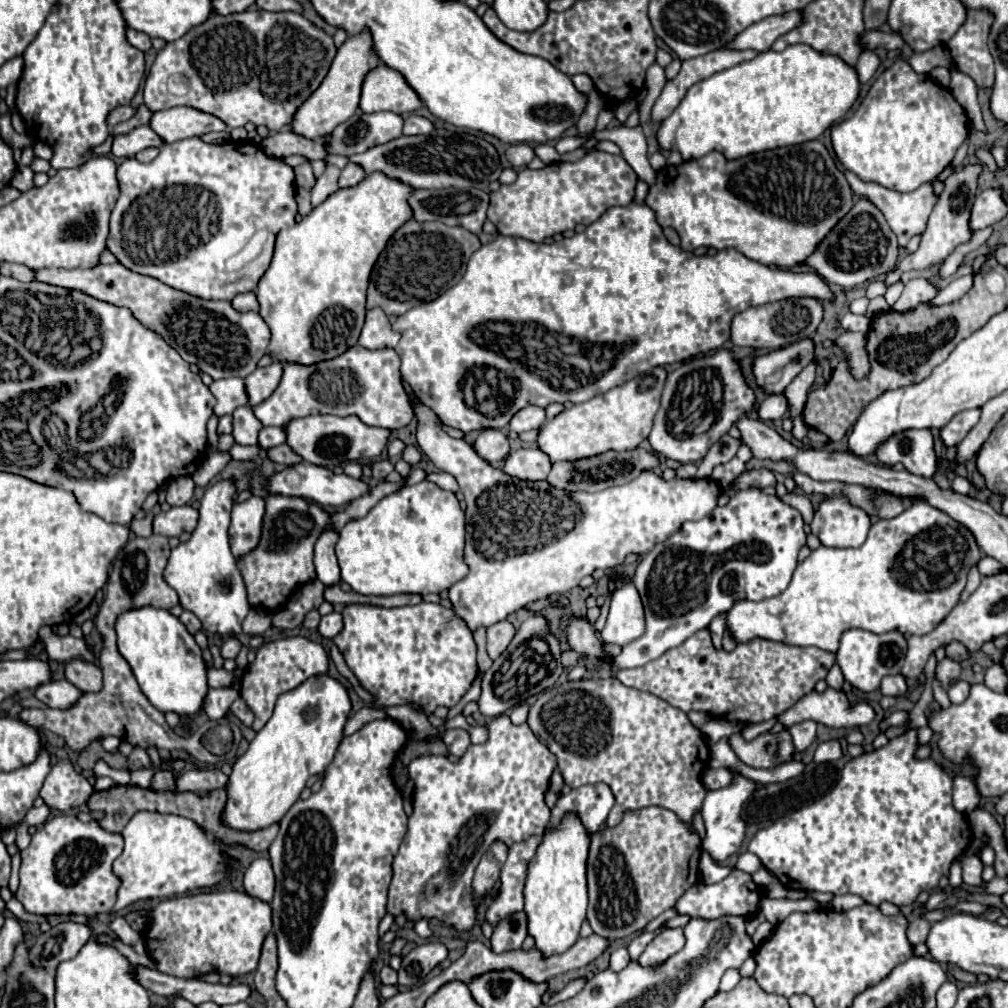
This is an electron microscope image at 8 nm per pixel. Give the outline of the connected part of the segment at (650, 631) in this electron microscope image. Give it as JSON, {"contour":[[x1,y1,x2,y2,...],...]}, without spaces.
{"contour":[[740,489,728,505,716,507,700,521,686,521,678,533,674,533,664,543,658,543,638,563,632,581,644,603,646,633,640,639,624,645,622,653,612,659,612,671,640,667,652,659,658,659,664,651,678,647,696,631,708,629,710,621,718,613,730,611,732,605,742,599,760,601,780,595,792,579,796,557,804,543,806,533,802,515,794,507,782,503,778,497,764,495,760,489]]}

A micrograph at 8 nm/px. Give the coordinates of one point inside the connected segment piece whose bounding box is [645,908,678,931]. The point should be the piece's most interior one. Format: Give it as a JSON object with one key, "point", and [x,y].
{"point":[670,913]}

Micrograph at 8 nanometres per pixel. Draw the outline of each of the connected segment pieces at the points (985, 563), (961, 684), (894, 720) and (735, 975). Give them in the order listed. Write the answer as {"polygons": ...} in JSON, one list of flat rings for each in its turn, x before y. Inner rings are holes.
{"polygons":[[[984,557,980,561,980,565,978,565,978,571,982,575,994,575,994,573,1000,573,1002,571,1002,565,998,561,994,561,992,557]],[[956,681,956,683,950,685,948,695,950,695,950,701,952,701,954,705,958,705,958,703,966,701,966,697,970,695,970,685,968,685,966,681]],[[892,711,884,721,882,729,886,731,888,727,906,727,908,725,908,711]],[[728,969,724,973,724,977,721,978,719,990,720,991,730,991,733,989,740,981,740,973,736,969]]]}

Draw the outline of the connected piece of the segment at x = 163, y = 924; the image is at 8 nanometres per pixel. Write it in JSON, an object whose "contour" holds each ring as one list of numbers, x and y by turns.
{"contour":[[214,891,214,893,198,893,188,897,166,899,154,905,150,911,150,929,144,933,146,949,158,971,194,979,206,973,226,973,232,977,242,977,258,967,262,943,266,935,272,931,272,909,268,903,250,897,248,893,238,891]]}

